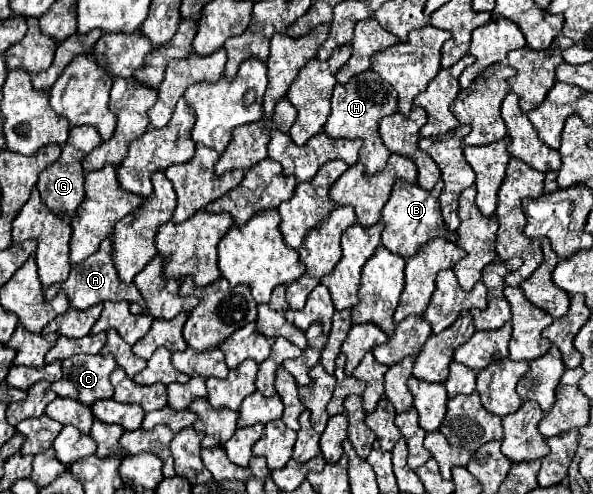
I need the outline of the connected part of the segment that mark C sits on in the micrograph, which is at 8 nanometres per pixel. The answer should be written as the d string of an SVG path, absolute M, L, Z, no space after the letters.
M74 356L62 362L62 370L66 370L64 378L54 382L50 390L58 396L76 398L82 404L92 404L100 398L112 398L114 390L110 384L110 374L116 368L116 360L112 356Z

